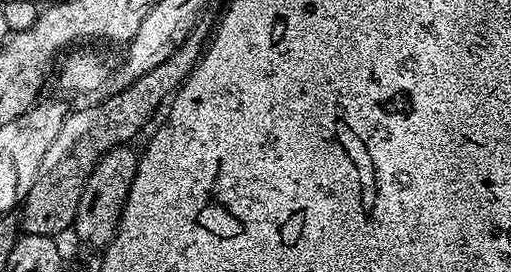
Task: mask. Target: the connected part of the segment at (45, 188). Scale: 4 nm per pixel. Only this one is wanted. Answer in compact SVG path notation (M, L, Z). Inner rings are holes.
M197 21L192 34L184 40L182 47L178 47L178 51L174 51L174 55L170 55L170 59L166 59L166 63L158 63L158 67L142 75L142 79L134 79L130 87L120 93L105 96L105 101L100 101L97 105L88 105L85 109L73 108L69 112L66 123L62 123L58 136L54 138L54 143L50 143L46 156L38 166L34 187L30 187L24 196L18 213L18 221L24 233L56 239L59 238L59 233L64 233L67 229L69 232L75 226L82 191L96 164L112 149L132 143L147 127L156 108L160 104L163 106L196 69L210 37L210 25L208 29L206 21Z

